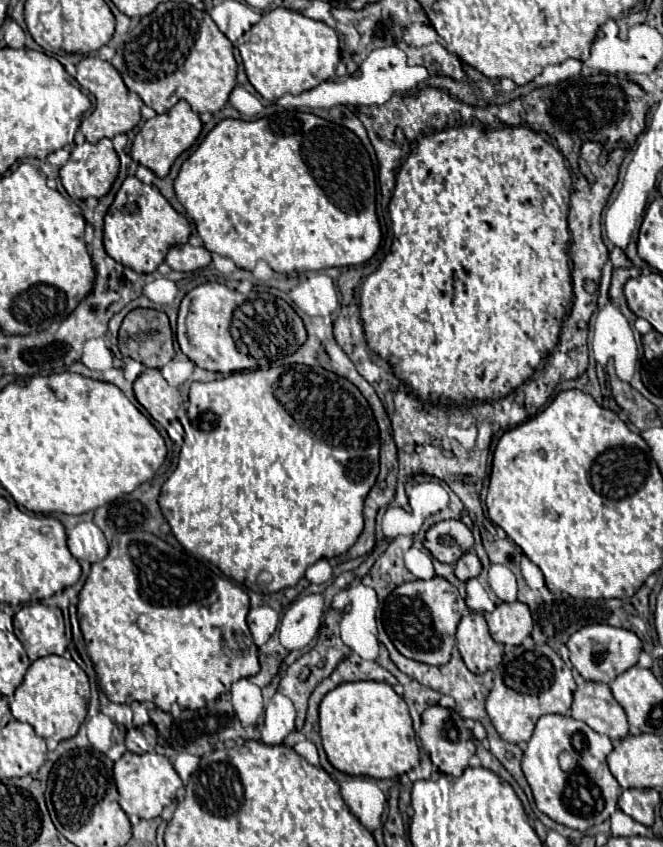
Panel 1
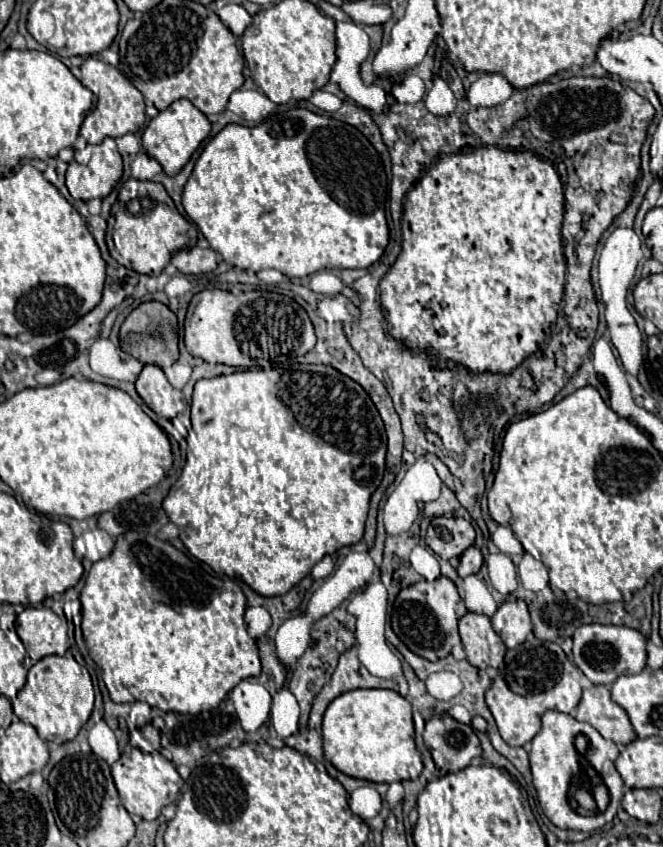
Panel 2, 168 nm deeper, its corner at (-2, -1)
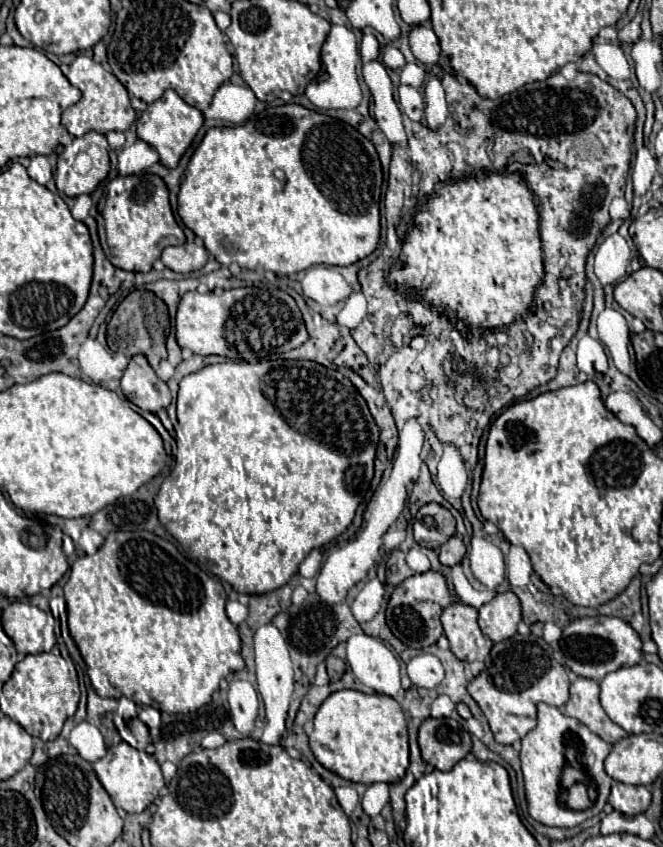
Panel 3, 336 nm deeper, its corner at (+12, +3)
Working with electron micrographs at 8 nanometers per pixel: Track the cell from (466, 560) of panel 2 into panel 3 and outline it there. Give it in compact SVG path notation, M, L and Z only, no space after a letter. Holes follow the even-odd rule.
M453 535L445 545L441 545L439 549L439 561L443 565L457 565L465 555L465 543L459 539L459 535Z

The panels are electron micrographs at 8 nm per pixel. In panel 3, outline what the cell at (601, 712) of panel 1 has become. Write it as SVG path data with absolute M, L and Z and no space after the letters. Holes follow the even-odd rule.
M579 677L571 685L571 697L565 705L565 715L579 719L589 727L591 733L599 735L609 743L621 741L627 733L619 725L615 725L599 703L599 683L595 679Z

